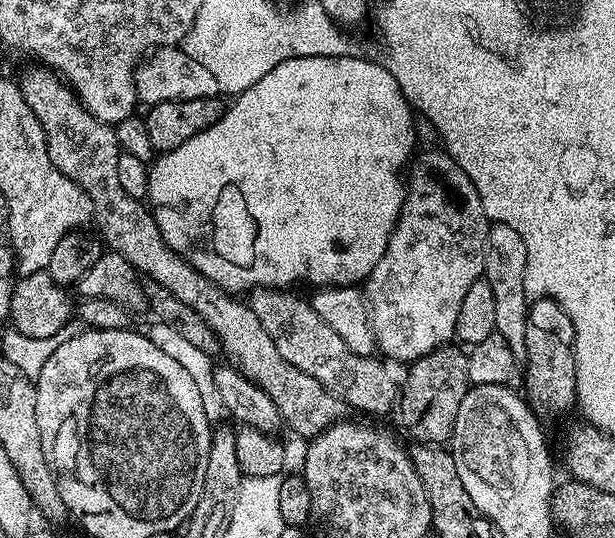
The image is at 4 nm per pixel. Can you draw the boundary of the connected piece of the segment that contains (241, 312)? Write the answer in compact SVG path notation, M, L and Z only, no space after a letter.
M32 68L36 69L28 69L18 77L20 90L30 111L34 111L44 129L48 154L54 167L58 167L66 179L78 183L78 187L90 195L94 225L100 228L99 240L111 252L122 255L122 259L133 265L141 278L158 283L158 287L166 287L174 299L186 303L186 307L194 307L206 327L218 335L223 356L242 376L262 387L262 391L274 399L274 407L278 407L278 415L287 428L289 425L298 436L311 439L325 433L336 422L345 420L344 402L324 389L322 383L306 375L306 371L298 371L298 367L286 363L286 359L278 355L274 339L266 335L266 327L258 323L251 307L219 289L187 259L172 250L162 239L149 206L126 195L118 179L118 159L122 150L116 143L115 128L90 115L76 94L51 69Z

